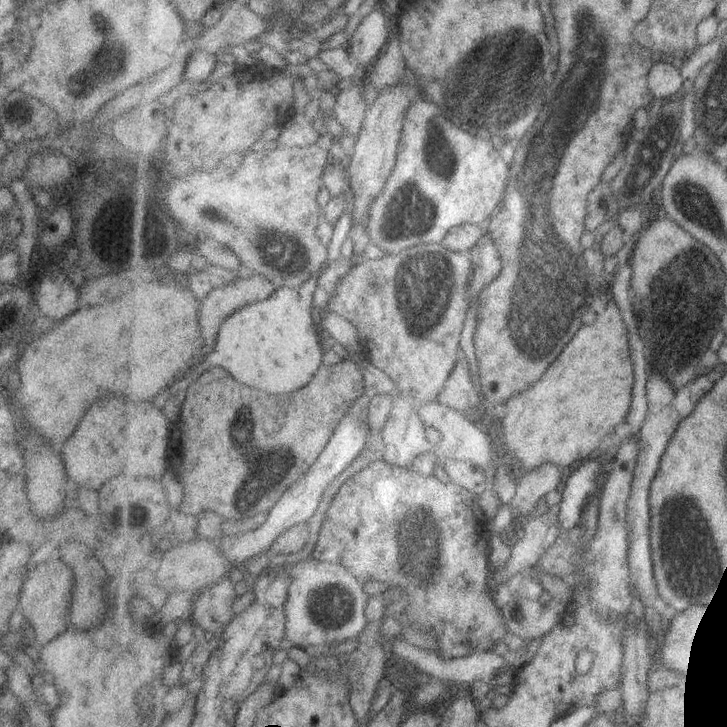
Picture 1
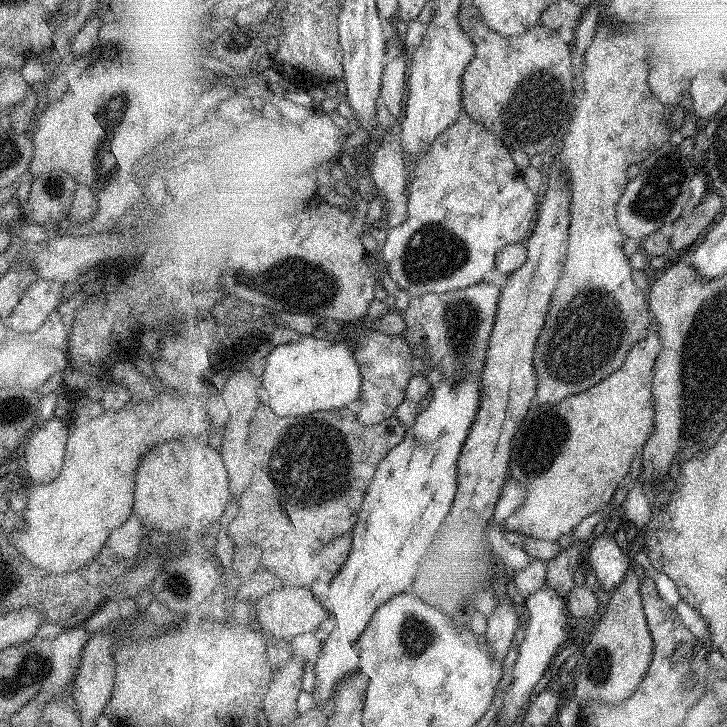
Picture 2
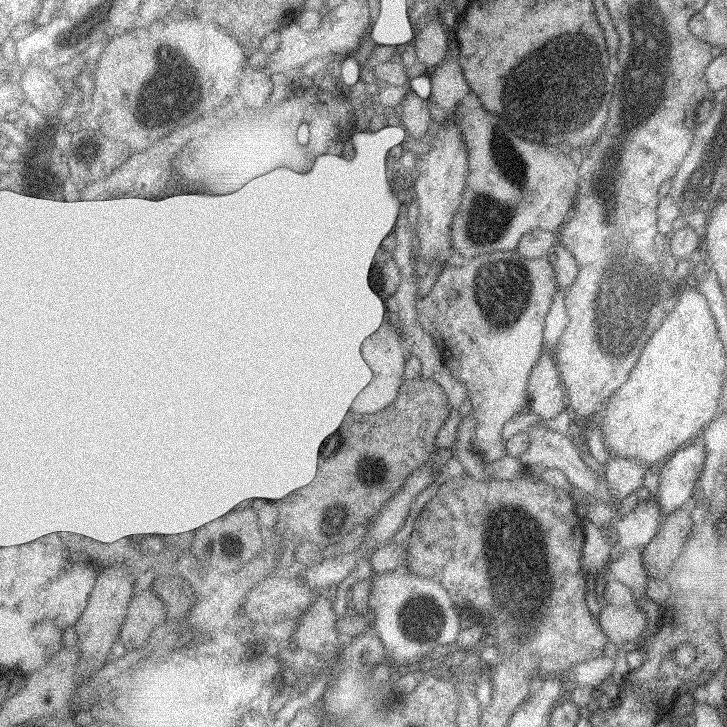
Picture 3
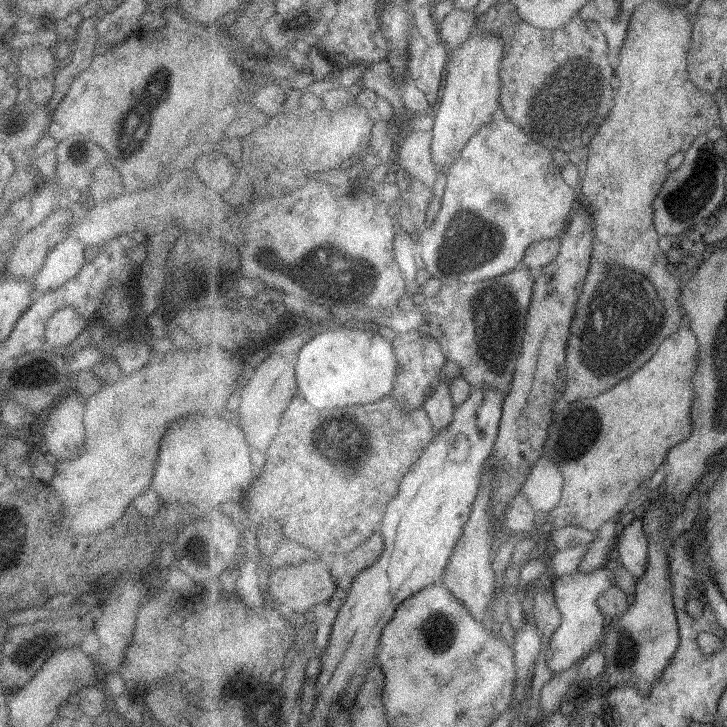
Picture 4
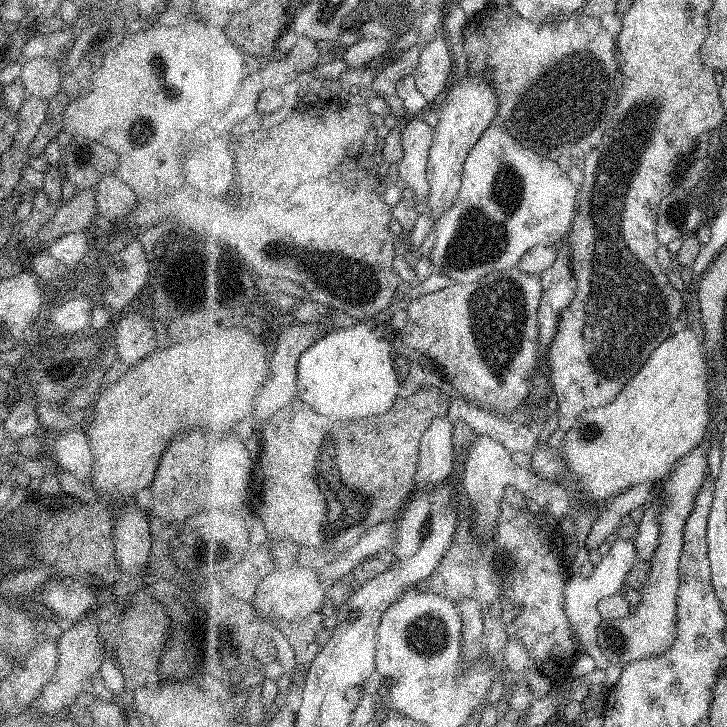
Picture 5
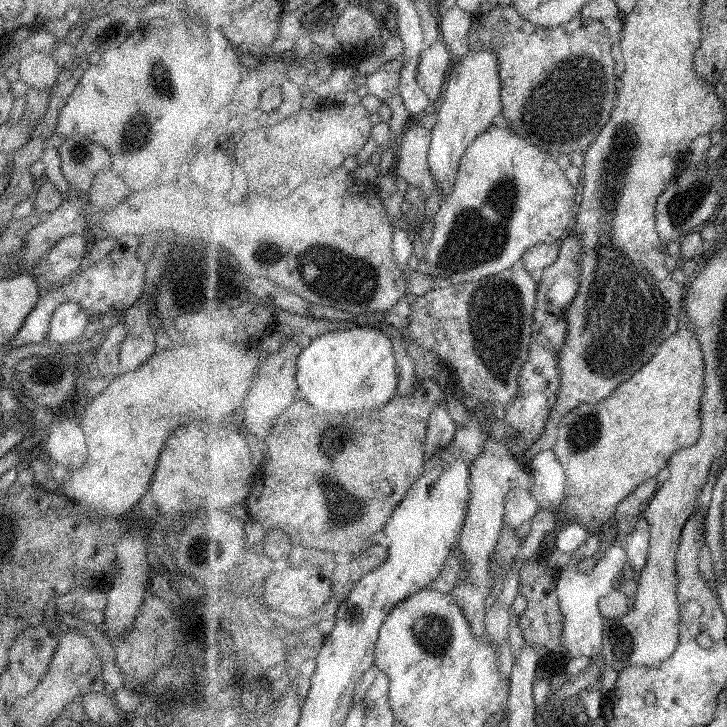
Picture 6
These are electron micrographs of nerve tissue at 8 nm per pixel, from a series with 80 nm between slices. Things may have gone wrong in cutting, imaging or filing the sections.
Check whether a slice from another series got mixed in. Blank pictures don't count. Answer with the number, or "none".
none

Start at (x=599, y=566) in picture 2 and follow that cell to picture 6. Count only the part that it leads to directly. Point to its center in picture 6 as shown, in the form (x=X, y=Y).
(x=638, y=543)

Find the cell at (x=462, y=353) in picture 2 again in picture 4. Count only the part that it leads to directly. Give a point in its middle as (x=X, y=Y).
(x=482, y=326)

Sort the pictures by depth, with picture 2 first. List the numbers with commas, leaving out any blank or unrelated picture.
2, 4, 6, 5, 1, 3

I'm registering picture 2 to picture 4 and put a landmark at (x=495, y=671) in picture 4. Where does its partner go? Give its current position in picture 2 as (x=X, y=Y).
(x=467, y=679)

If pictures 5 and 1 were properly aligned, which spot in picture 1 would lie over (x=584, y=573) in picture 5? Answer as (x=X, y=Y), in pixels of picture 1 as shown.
(x=497, y=551)

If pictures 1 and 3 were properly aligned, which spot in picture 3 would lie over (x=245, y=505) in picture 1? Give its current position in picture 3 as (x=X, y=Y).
(x=337, y=525)

